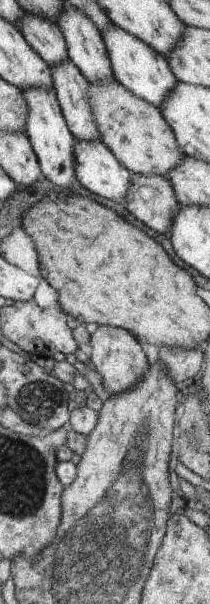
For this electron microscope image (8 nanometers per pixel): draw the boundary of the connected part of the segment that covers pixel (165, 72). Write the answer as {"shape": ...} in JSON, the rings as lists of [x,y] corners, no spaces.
{"shape":[[[110,24],[108,30],[104,30],[101,34],[108,49],[114,79],[130,92],[134,92],[138,98],[150,102],[158,109],[162,108],[164,98],[170,94],[170,90],[176,86],[177,82],[167,59],[162,54],[156,53],[156,50],[152,50],[146,42],[138,40],[134,34],[126,32],[120,26]]]}

